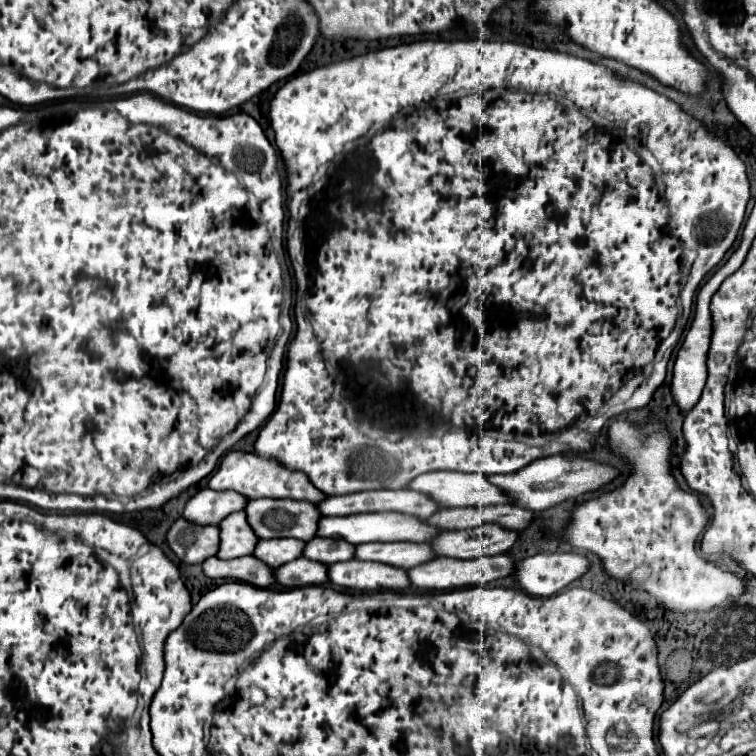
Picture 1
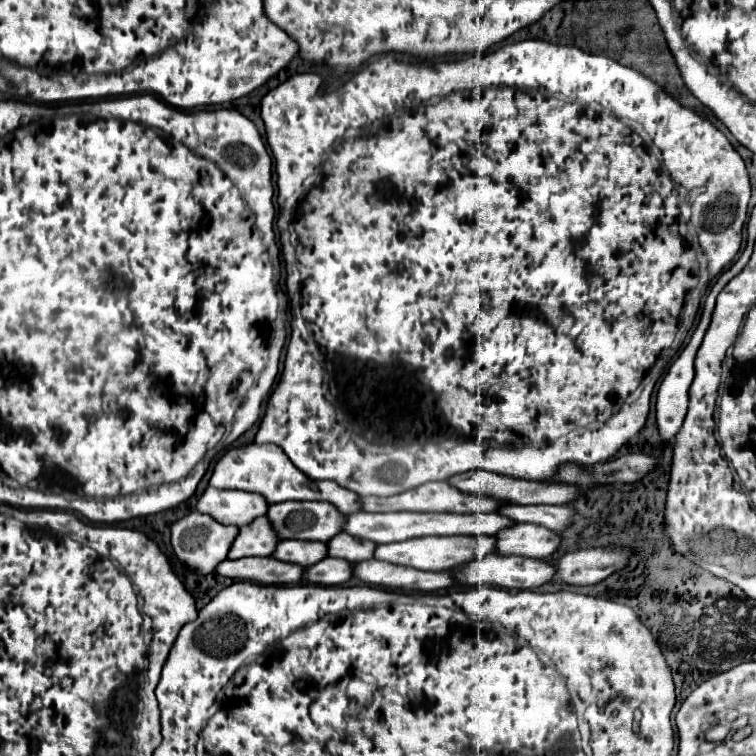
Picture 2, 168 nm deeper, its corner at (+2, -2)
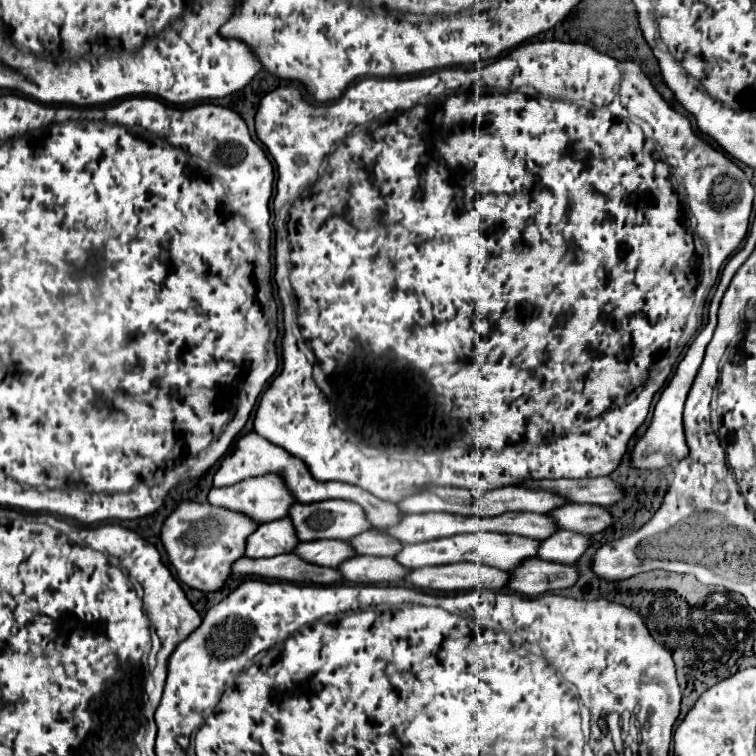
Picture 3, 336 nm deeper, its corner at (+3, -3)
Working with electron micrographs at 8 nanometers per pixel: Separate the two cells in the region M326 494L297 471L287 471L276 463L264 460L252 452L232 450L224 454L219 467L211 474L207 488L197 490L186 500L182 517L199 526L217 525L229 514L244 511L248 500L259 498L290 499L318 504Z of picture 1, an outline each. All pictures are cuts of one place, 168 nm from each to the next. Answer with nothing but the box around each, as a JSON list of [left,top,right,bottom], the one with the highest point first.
[[207,450,326,504],[182,487,248,526]]

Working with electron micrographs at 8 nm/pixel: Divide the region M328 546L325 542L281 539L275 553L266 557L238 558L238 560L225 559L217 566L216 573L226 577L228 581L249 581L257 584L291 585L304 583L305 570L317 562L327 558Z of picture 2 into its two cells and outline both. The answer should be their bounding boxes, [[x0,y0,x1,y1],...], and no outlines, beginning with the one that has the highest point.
[[273,539,328,569],[216,556,305,585]]

